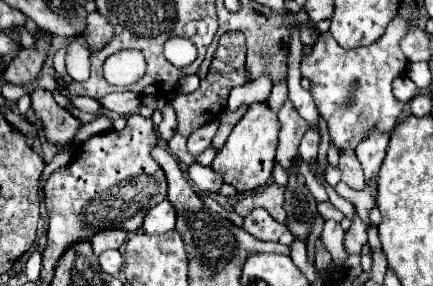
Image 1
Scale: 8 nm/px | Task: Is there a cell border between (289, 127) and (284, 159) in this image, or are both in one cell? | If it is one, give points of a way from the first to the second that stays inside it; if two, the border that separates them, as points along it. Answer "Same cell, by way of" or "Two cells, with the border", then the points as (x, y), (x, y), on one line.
Same cell, by way of (287, 143)

